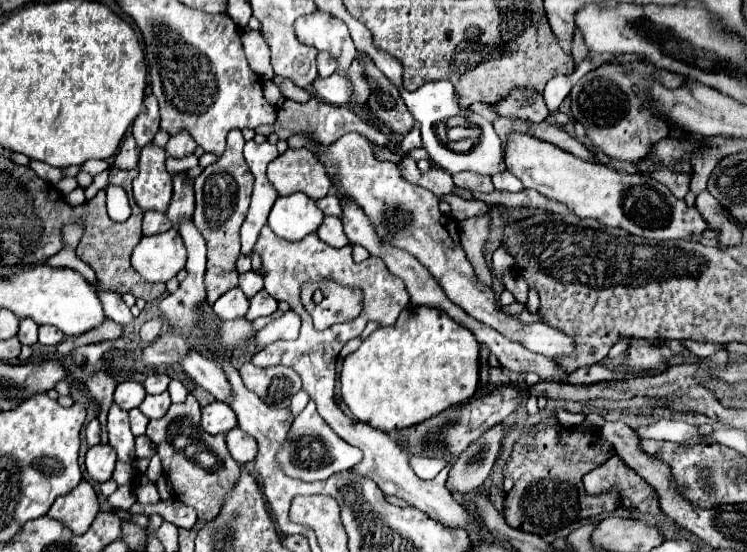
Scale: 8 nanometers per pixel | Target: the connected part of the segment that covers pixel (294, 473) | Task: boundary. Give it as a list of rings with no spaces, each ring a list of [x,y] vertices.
[[[309,402],[305,406],[305,410],[293,420],[287,438],[285,438],[283,446],[279,448],[277,464],[291,478],[299,478],[299,480],[305,480],[305,482],[315,482],[315,480],[327,480],[329,476],[333,476],[337,472],[351,470],[361,458],[363,458],[361,450],[347,444],[343,438],[339,438],[327,426],[327,422],[317,414],[315,402]]]

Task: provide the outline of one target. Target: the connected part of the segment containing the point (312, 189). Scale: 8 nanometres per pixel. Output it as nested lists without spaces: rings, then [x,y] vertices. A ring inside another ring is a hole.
[[[287,148],[287,152],[269,164],[267,178],[281,196],[305,192],[313,200],[319,200],[331,188],[323,164],[307,148]]]

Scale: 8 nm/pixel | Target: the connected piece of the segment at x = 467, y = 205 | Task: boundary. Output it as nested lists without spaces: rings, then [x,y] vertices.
[[[445,194],[440,200],[451,206],[451,216],[455,220],[459,220],[459,222],[469,218],[469,216],[479,216],[479,214],[483,214],[487,210],[487,206],[483,202],[473,202],[473,200],[469,202],[469,200],[463,200],[459,196],[453,196],[453,194]]]

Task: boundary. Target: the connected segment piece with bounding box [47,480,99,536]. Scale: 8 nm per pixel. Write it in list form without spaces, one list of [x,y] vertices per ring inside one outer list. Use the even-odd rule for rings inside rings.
[[[81,480],[81,484],[75,490],[71,490],[65,496],[59,496],[53,502],[47,516],[61,520],[71,532],[79,536],[93,524],[97,512],[99,512],[97,494],[87,480]]]

